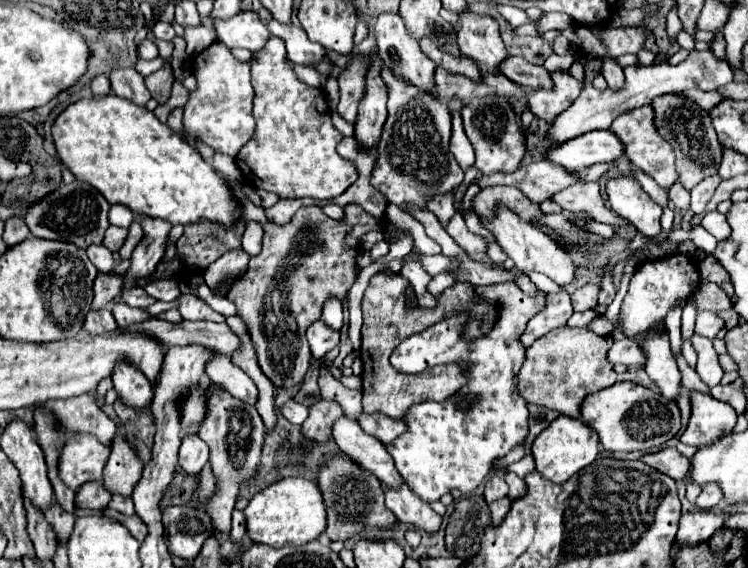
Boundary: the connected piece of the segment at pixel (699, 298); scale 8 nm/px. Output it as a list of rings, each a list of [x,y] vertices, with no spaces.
[[[702,282],[694,292],[694,304],[698,312],[722,312],[732,308],[732,298],[712,282]]]

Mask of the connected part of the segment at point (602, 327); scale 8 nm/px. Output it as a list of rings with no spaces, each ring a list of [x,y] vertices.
[[[598,316],[598,318],[588,326],[588,330],[592,330],[592,332],[598,334],[598,336],[610,336],[614,324],[616,324],[616,320],[614,320],[614,322],[608,322],[604,316]]]

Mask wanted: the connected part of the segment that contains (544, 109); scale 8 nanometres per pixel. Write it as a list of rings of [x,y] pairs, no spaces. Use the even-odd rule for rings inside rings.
[[[554,72],[554,90],[536,90],[528,94],[528,110],[544,120],[554,122],[556,116],[560,116],[564,110],[572,106],[572,102],[580,96],[582,86],[568,74]]]

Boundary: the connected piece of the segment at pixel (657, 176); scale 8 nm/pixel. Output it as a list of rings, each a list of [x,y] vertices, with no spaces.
[[[650,104],[628,110],[628,112],[620,114],[618,118],[614,118],[612,132],[618,134],[618,138],[622,138],[622,142],[626,142],[626,156],[630,158],[630,162],[634,166],[638,166],[640,170],[644,170],[648,176],[652,176],[662,188],[668,190],[678,180],[678,172],[676,172],[676,166],[674,166],[674,150],[658,134],[658,130],[654,126],[654,110],[652,110]]]

